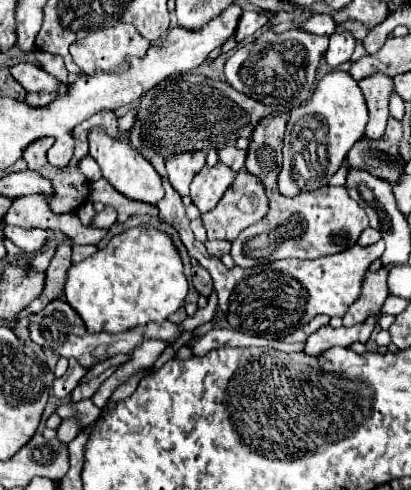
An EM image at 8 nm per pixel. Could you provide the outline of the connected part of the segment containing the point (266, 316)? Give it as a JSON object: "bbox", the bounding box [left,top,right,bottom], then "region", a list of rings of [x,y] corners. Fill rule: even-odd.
{"bbox":[149,153,385,339],"region":[[[153,153],[149,161],[157,169],[157,173],[163,177],[165,197],[157,203],[161,219],[175,225],[189,255],[193,259],[197,259],[211,273],[215,291],[219,295],[219,307],[227,315],[229,325],[247,335],[253,335],[253,337],[269,335],[269,337],[281,339],[281,337],[293,333],[295,329],[307,325],[307,321],[311,321],[319,313],[325,313],[329,317],[335,317],[335,315],[343,317],[345,311],[357,301],[371,263],[375,259],[379,259],[385,251],[385,243],[377,241],[369,247],[353,245],[351,249],[347,249],[343,253],[321,257],[315,261],[283,259],[283,261],[273,261],[267,265],[255,265],[251,269],[241,269],[241,267],[227,269],[221,263],[221,259],[209,255],[205,245],[195,239],[195,235],[189,227],[191,219],[185,213],[183,199],[169,185],[169,177],[165,177],[165,157],[161,157],[161,153]]]}

